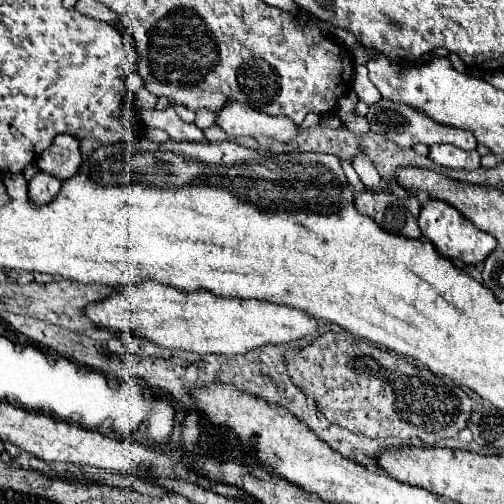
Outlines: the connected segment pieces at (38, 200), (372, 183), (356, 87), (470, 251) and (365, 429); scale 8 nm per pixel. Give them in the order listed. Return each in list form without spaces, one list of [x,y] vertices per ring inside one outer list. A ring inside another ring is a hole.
[[[37,171],[35,177],[27,185],[29,201],[35,203],[35,205],[39,205],[39,207],[43,207],[43,205],[51,203],[51,199],[55,199],[59,187],[61,187],[61,183],[57,179],[53,179],[51,175],[45,175],[45,173]]]
[[[357,153],[353,157],[353,169],[357,171],[359,179],[363,181],[367,191],[379,191],[379,193],[391,193],[391,189],[385,185],[385,181],[379,181],[379,173],[373,167],[373,161],[365,157],[365,153]]]
[[[357,65],[357,67],[355,67],[353,91],[355,91],[357,97],[359,97],[361,101],[365,101],[367,105],[371,105],[373,101],[379,101],[379,99],[381,99],[379,91],[371,85],[371,81],[369,81],[369,77],[367,77],[367,67],[365,67],[365,65]]]
[[[429,199],[429,201],[421,207],[419,227],[421,227],[423,237],[427,237],[427,239],[437,247],[437,251],[439,251],[443,257],[453,259],[453,261],[459,259],[459,261],[465,263],[465,265],[483,263],[483,261],[497,249],[497,241],[495,241],[493,235],[475,229],[457,209],[453,209],[451,205],[443,203],[443,201],[437,201],[437,199],[435,199],[435,201]]]
[[[327,331],[315,337],[313,343],[303,349],[287,349],[283,361],[293,385],[301,389],[309,399],[313,399],[331,423],[357,435],[365,435],[371,439],[395,437],[401,441],[419,439],[423,445],[435,445],[441,439],[455,437],[467,427],[471,419],[471,399],[459,385],[433,375],[425,367],[407,363],[405,359],[395,357],[389,351],[379,351],[379,347],[363,339],[355,339],[353,335],[347,335],[347,331]]]

